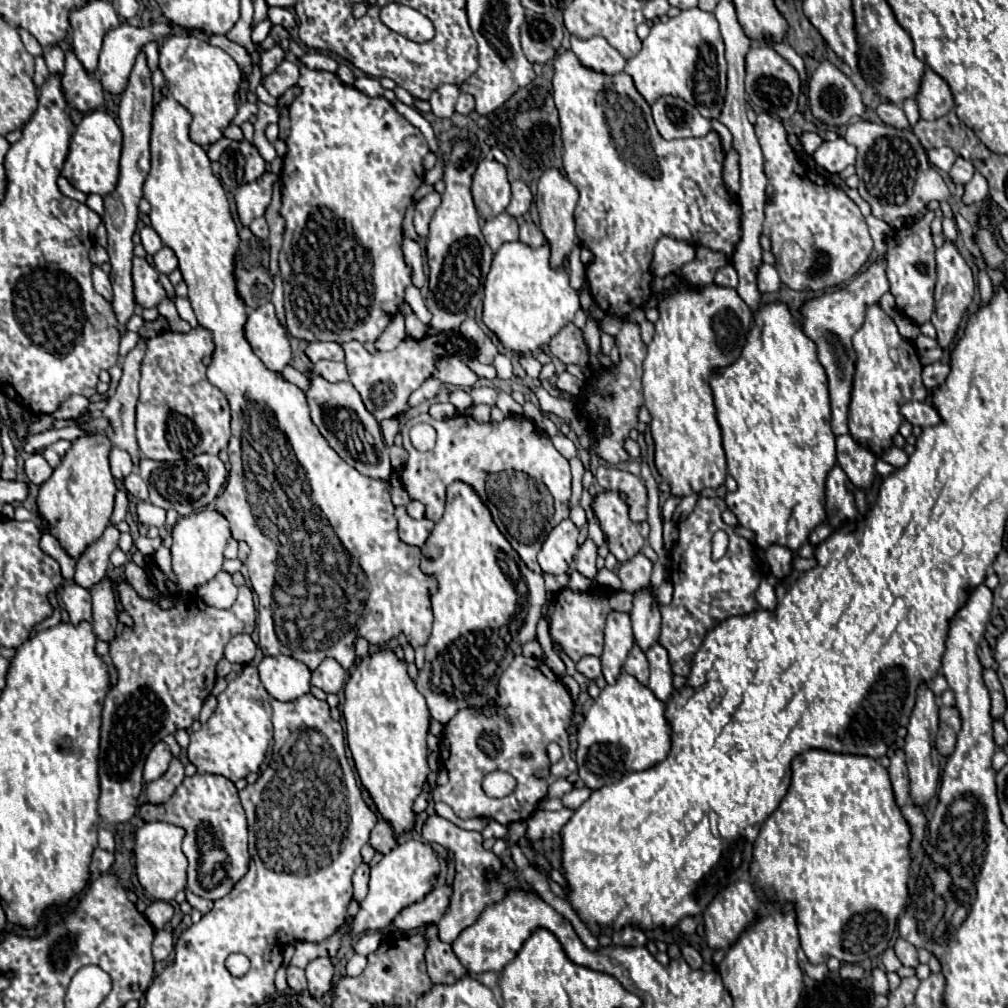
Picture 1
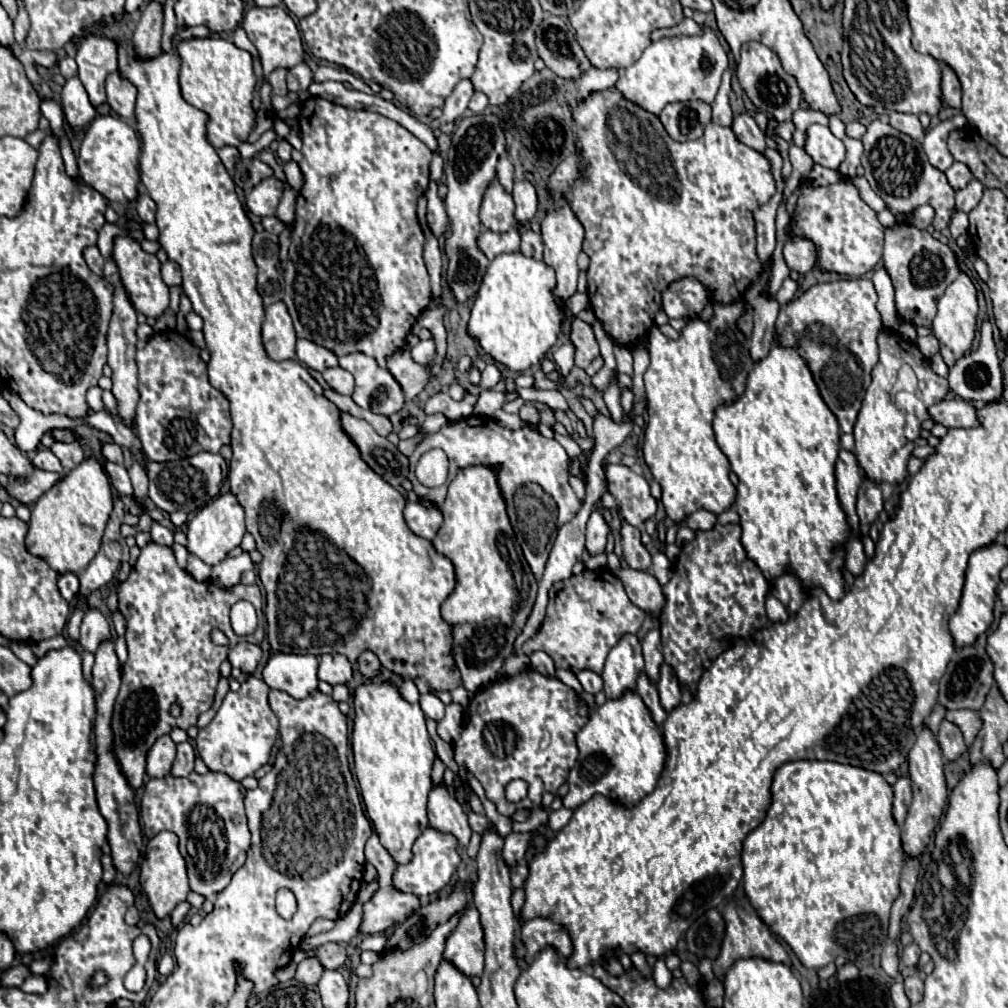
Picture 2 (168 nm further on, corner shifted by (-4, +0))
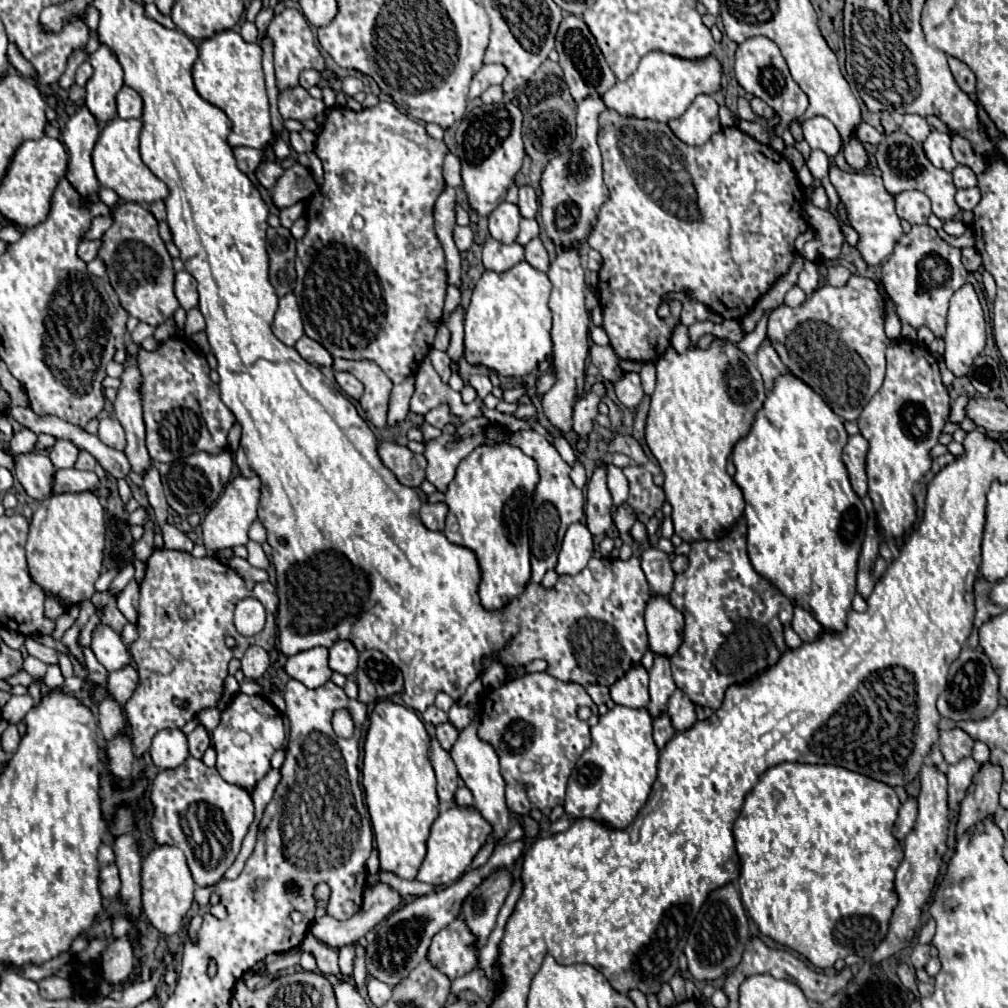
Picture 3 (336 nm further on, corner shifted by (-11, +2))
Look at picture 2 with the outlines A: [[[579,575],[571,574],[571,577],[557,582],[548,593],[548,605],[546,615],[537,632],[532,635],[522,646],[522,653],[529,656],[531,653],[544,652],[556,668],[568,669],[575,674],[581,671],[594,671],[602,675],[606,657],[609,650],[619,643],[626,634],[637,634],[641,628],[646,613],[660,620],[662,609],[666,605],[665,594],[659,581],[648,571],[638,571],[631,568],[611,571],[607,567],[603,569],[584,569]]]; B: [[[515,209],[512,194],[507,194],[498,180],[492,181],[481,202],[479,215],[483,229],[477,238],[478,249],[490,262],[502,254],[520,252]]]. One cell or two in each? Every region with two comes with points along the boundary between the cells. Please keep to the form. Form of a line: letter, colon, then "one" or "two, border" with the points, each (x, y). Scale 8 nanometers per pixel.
A: two, border (613, 571), (622, 583), (628, 598), (645, 614)
B: two, border (517, 224), (504, 232), (483, 229)

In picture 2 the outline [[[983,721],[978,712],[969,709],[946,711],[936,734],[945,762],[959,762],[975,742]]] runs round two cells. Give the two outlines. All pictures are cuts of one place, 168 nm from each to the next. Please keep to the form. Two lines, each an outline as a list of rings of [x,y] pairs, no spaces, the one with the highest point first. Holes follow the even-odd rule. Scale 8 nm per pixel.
[[[969,709],[946,711],[944,720],[954,723],[961,729],[966,745],[975,742],[977,734],[979,734],[983,725],[983,721],[978,712],[970,711]]]
[[[950,721],[941,722],[939,732],[936,734],[939,748],[941,748],[942,758],[945,762],[959,762],[963,759],[964,754],[968,751],[969,745],[965,744],[961,729]]]

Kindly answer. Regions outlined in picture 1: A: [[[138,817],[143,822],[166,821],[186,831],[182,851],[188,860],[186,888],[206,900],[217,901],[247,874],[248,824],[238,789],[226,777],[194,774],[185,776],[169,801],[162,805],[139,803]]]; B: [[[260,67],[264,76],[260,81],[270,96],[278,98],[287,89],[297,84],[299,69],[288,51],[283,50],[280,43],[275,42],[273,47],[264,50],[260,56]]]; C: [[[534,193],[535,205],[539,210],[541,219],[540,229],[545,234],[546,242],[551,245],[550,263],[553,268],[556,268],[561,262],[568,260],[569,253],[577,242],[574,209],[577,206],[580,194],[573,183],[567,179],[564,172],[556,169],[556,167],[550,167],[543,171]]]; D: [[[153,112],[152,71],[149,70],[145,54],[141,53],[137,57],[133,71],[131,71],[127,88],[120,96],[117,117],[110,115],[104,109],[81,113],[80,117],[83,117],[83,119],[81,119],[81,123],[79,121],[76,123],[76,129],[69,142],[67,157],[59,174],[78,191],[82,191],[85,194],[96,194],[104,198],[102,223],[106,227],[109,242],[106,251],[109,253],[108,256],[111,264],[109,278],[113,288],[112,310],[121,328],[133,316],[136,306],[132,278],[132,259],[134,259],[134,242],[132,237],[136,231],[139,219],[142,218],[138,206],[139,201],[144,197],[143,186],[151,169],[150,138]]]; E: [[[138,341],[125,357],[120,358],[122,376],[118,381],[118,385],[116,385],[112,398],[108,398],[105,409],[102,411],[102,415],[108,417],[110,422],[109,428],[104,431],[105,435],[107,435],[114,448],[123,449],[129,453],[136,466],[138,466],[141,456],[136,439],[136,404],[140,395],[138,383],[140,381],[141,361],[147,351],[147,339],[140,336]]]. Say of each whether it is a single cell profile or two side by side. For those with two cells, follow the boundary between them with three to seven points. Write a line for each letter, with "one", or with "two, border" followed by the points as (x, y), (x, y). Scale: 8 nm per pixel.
A: one
B: two, border (288, 56), (271, 72), (264, 74)
C: one
D: two, border (117, 117), (116, 123), (121, 133), (118, 175), (114, 189), (103, 197)
E: one

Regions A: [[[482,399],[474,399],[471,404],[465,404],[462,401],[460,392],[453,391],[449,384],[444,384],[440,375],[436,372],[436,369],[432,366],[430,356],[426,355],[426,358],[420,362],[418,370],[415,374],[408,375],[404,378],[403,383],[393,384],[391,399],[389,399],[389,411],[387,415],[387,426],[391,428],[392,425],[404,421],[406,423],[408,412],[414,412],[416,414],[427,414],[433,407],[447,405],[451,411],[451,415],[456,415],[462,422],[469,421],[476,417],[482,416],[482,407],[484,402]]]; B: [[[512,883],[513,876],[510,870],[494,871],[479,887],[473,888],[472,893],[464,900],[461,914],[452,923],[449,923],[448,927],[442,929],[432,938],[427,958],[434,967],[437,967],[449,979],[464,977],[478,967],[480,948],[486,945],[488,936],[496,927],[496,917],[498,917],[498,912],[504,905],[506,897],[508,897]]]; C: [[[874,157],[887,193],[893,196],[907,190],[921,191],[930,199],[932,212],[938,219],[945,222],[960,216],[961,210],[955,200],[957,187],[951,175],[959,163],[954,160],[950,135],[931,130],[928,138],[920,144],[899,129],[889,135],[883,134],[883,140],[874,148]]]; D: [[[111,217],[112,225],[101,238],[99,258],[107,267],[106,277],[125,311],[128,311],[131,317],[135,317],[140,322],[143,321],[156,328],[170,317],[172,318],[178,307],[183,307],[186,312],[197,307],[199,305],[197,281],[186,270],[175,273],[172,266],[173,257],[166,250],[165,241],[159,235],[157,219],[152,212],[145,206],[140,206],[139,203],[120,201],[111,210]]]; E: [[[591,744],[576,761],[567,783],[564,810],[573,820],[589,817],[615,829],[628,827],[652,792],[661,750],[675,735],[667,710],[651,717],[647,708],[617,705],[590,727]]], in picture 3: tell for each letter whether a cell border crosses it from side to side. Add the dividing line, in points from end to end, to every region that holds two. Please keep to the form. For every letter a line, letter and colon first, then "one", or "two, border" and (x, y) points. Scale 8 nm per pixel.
A: two, border (415, 374), (414, 390), (408, 403), (409, 410)
B: two, border (458, 916), (475, 936), (476, 945), (479, 948)
C: two, border (921, 144), (925, 155), (936, 166), (950, 172)
D: two, border (175, 273), (173, 290), (180, 305)
E: two, border (653, 717), (653, 742), (661, 749)

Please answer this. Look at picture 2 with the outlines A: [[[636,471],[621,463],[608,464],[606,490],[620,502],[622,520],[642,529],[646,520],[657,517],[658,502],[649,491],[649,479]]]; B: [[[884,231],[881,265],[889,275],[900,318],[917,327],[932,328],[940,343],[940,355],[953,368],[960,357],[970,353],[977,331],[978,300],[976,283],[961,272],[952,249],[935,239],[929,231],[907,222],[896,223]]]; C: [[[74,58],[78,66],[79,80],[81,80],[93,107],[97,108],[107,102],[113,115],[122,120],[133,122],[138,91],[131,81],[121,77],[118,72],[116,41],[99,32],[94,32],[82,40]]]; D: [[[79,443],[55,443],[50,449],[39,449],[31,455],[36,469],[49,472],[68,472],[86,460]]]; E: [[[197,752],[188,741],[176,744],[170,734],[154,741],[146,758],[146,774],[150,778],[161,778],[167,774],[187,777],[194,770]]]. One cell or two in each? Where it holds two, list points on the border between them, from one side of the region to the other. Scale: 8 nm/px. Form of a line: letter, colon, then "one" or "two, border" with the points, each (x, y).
A: one
B: two, border (960, 271), (938, 298), (936, 314), (931, 322), (932, 327)
C: two, border (117, 72), (111, 72), (105, 78), (106, 101)
D: two, border (50, 447), (50, 450), (58, 458), (64, 471)
E: two, border (176, 744), (175, 757), (169, 771), (170, 773)

